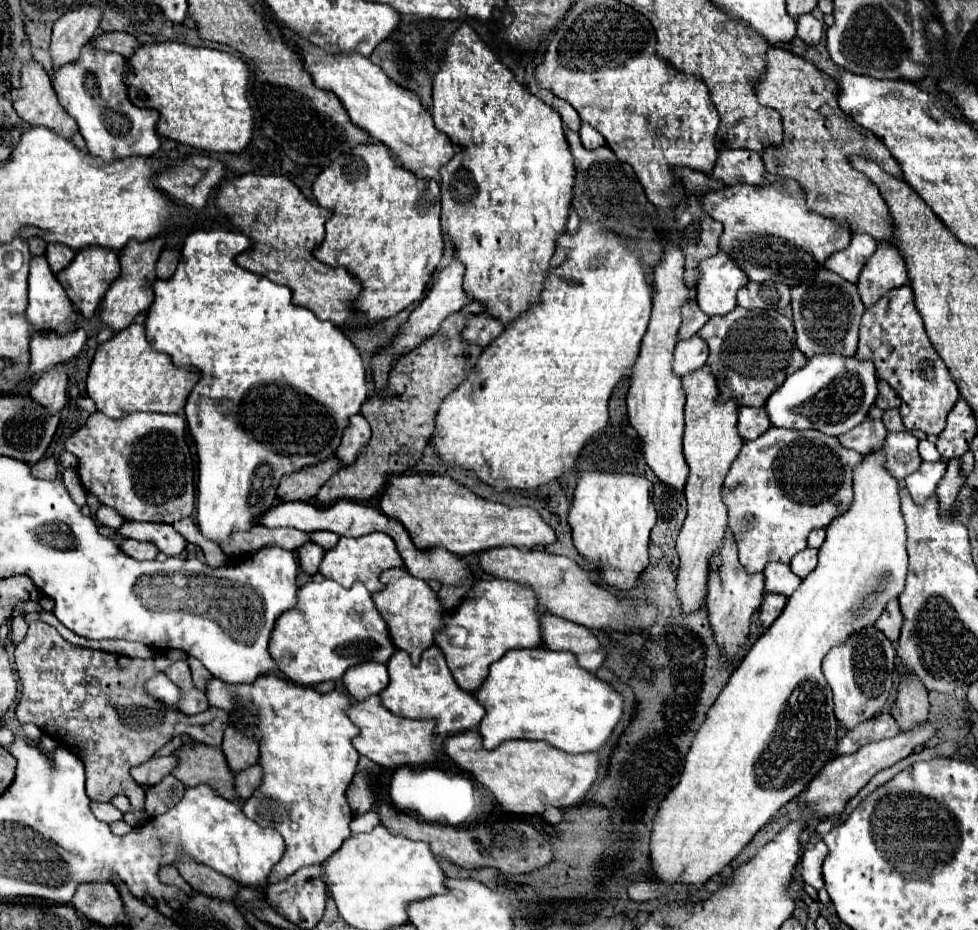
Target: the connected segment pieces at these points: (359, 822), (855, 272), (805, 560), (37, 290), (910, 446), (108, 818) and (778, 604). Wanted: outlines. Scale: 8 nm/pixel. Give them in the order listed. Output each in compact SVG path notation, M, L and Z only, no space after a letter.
M365 812L361 816L355 816L353 822L351 822L351 832L369 832L373 830L373 826L377 826L381 820L379 820L379 814L375 812Z
M855 234L851 238L851 244L845 250L831 254L827 258L825 268L839 274L843 280L855 284L857 278L859 278L859 272L863 270L865 262L873 256L875 248L877 248L877 242L871 236Z
M805 548L799 554L795 554L791 560L791 570L799 578L805 578L807 574L811 574L815 570L815 566L817 566L817 550L815 548Z
M33 258L29 272L29 306L27 320L41 332L63 332L77 320L77 312L63 286L51 272L47 258Z
M891 432L883 446L887 458L887 470L901 482L921 466L921 456L917 452L917 438L909 432Z
M91 802L91 812L93 812L99 820L103 820L103 822L107 822L107 824L111 824L111 822L123 818L123 814L121 814L113 804L109 804L109 802L107 802L107 804Z
M767 594L763 598L763 604L759 608L759 620L761 620L763 628L769 628L775 622L775 618L781 614L785 602L787 602L787 598L781 594Z

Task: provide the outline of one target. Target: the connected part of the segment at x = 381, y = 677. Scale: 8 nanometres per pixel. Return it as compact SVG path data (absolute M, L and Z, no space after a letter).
M381 662L357 664L343 674L343 686L355 700L365 700L373 694L379 694L387 686L387 682L387 666Z

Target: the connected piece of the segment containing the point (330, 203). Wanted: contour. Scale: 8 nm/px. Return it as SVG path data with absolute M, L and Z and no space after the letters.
M365 144L357 146L351 154L343 154L325 168L313 182L313 196L321 208L331 210L331 218L325 226L327 236L323 244L313 250L313 256L329 266L345 266L345 270L359 280L361 292L351 302L351 308L363 312L369 322L375 322L387 320L423 298L443 256L443 234L439 228L441 200L435 180L417 178L413 172L397 166L385 144Z

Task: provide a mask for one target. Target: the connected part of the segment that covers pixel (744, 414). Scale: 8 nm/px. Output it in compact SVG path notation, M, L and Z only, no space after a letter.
M739 408L739 420L737 420L737 430L743 440L753 440L767 432L771 428L769 416L765 414L763 408Z

